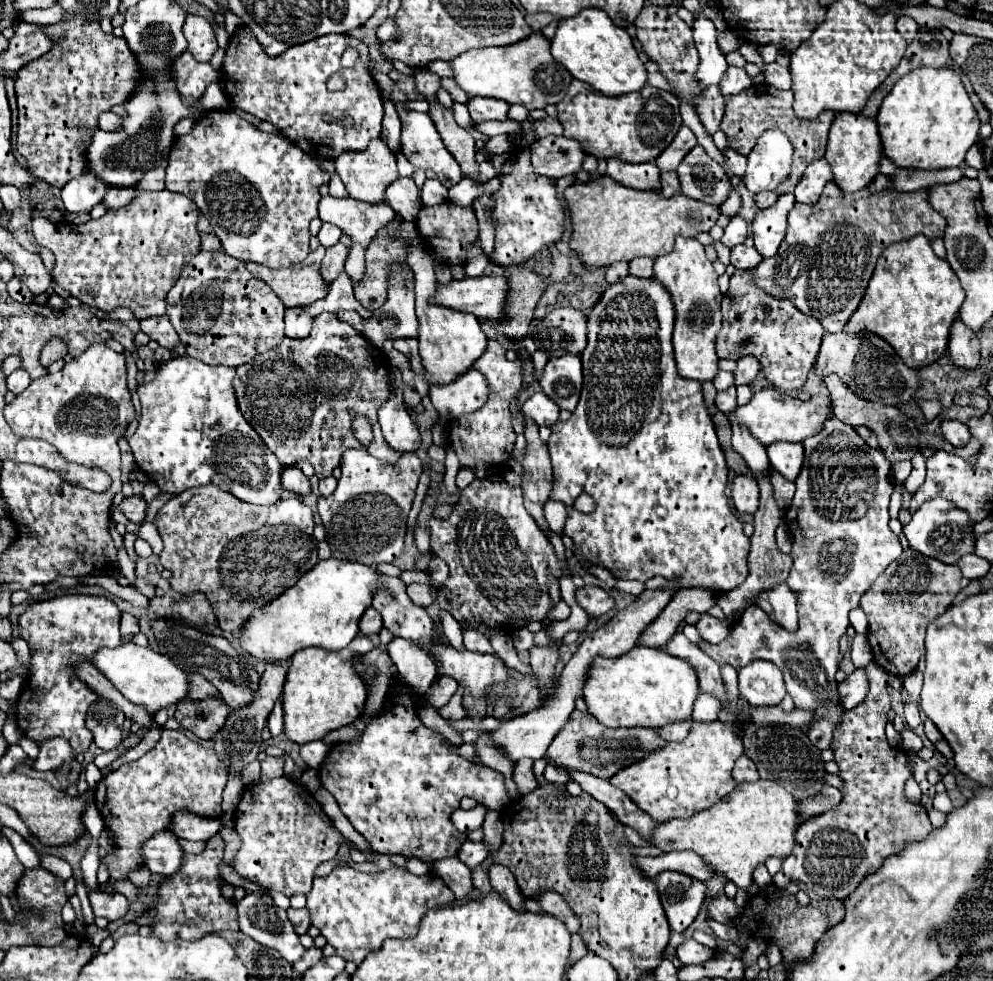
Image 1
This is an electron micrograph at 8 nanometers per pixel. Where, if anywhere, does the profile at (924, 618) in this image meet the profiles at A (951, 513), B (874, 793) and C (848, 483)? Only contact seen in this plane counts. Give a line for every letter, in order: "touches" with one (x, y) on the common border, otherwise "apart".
A: touches (932, 557)
B: touches (880, 666)
C: touches (879, 576)

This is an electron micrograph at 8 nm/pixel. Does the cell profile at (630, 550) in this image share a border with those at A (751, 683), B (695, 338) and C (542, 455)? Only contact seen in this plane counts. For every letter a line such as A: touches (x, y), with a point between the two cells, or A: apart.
A: apart
B: touches (672, 332)
C: touches (551, 468)

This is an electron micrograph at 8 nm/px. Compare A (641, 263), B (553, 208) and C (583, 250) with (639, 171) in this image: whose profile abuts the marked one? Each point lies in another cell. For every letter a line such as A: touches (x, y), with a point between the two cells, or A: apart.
A: apart
B: apart
C: touches (629, 186)

